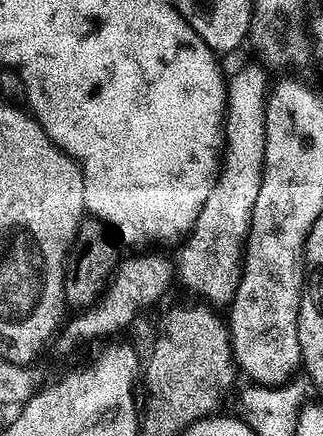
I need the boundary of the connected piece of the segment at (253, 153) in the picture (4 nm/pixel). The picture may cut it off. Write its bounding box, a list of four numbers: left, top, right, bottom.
[175,65,271,309]

